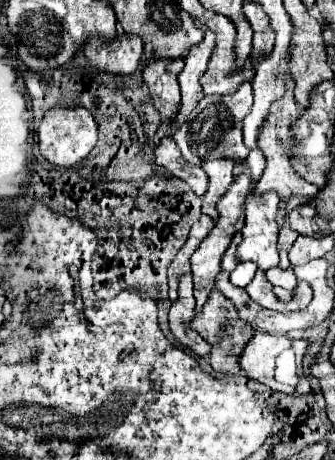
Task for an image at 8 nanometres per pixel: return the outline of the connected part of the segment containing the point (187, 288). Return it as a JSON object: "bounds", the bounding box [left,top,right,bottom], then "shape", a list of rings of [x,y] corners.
{"bounds":[168,275,210,355],"shape":[[[184,275],[178,287],[178,301],[172,303],[172,309],[168,315],[170,331],[178,339],[178,343],[188,347],[196,355],[208,355],[210,345],[190,327],[190,321],[194,317],[194,305],[196,303],[192,295],[192,275]]]}

